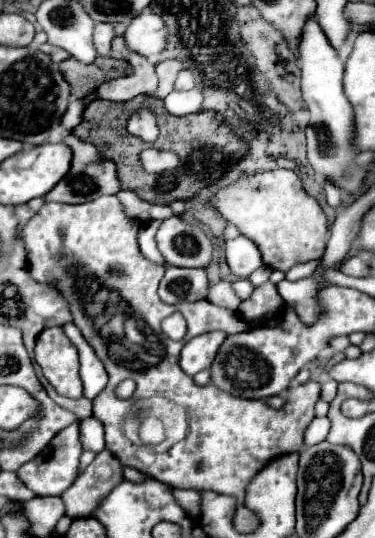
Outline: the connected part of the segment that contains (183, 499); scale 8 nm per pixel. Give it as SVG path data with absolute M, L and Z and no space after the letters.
M173 488L172 494L174 498L176 498L176 502L178 502L178 504L184 508L189 516L193 518L198 518L200 516L200 493L192 489Z

